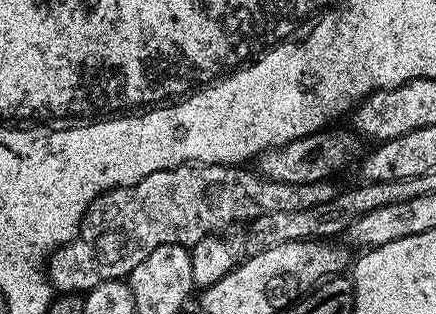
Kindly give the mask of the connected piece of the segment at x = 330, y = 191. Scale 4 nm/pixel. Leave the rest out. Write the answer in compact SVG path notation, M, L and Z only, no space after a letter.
M186 164L156 170L134 186L120 186L90 202L76 238L48 259L47 277L54 291L62 294L88 292L100 282L125 280L155 248L167 244L192 247L208 234L221 234L236 222L245 224L267 212L315 208L339 193L333 184L329 180L315 184L276 182L237 164Z

